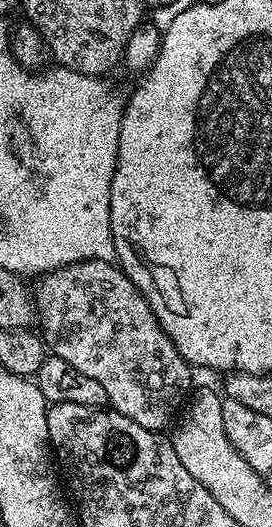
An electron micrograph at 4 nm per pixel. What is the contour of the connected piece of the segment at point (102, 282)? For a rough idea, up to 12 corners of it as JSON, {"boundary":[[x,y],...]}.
{"boundary":[[117,263],[33,289],[53,355],[144,430],[171,427],[192,365]]}

